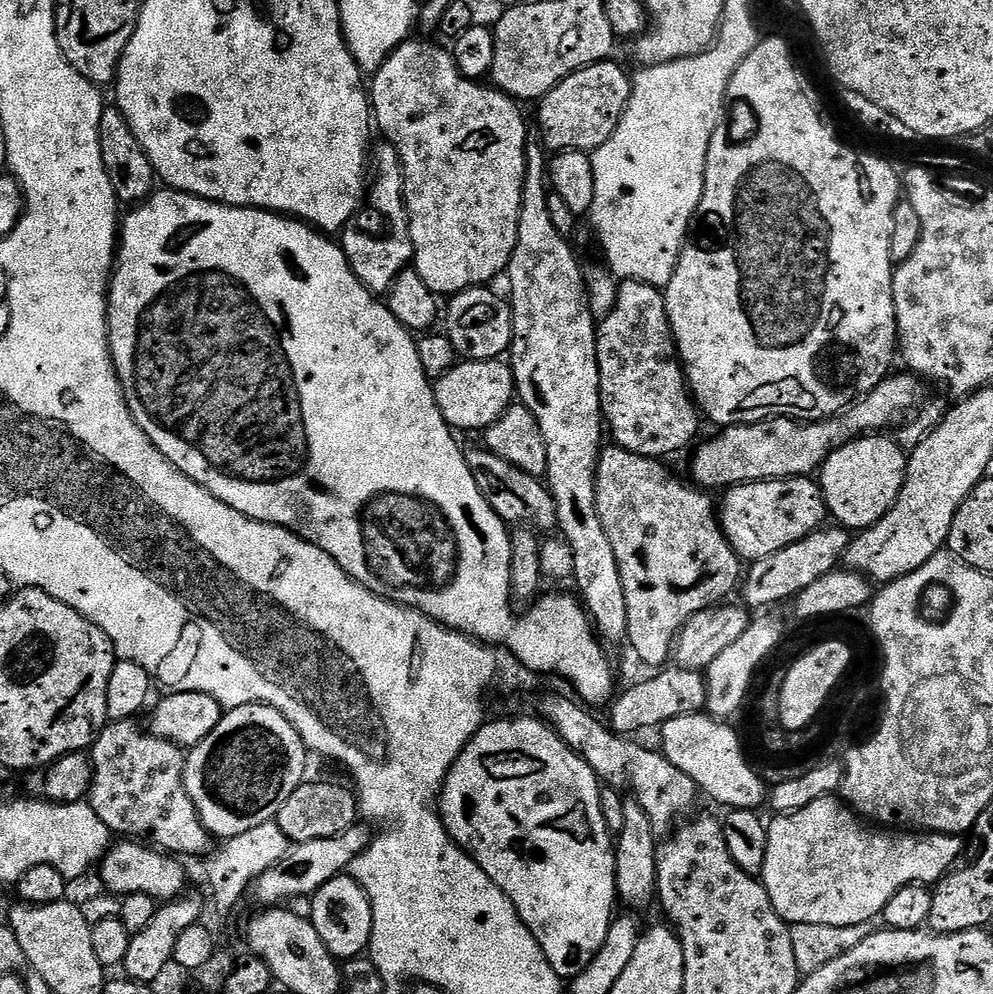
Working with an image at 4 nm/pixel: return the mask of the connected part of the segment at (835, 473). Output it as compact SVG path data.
M869 434L833 450L818 472L831 519L848 530L863 530L876 524L894 506L906 478L908 458L895 439Z

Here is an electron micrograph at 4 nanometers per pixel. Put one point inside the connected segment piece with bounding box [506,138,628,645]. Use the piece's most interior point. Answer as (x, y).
(554, 365)

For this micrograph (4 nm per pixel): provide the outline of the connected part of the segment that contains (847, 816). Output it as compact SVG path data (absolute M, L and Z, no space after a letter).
M835 795L810 802L810 806L797 812L777 815L775 819L768 824L762 883L774 910L789 925L821 923L827 926L854 926L875 921L883 913L886 902L890 902L902 886L935 885L937 880L957 867L966 848L960 836L949 836L946 832L881 830L876 826L864 829L865 821Z

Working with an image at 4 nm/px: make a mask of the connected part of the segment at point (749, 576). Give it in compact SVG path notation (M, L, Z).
M825 526L786 546L786 550L778 550L778 554L770 554L770 558L755 561L742 580L743 603L752 610L768 610L771 609L768 608L771 604L780 604L783 600L791 601L802 590L806 590L806 586L818 582L818 578L822 578L827 572L837 571L838 565L844 559L849 539L849 533L843 527Z

